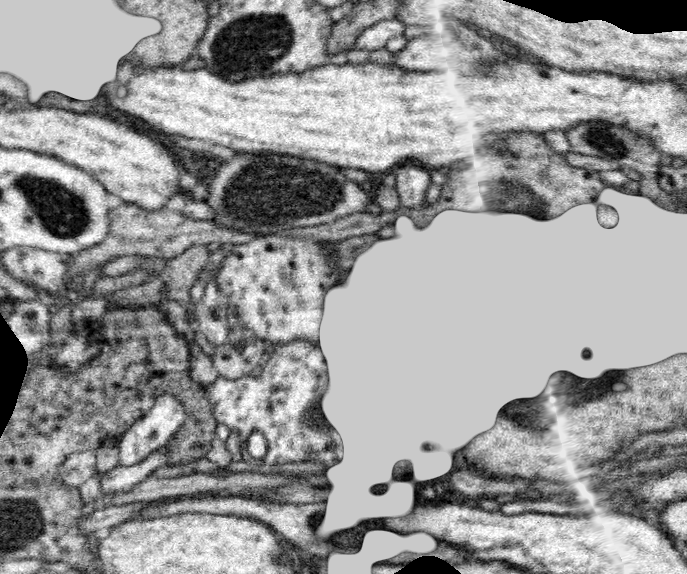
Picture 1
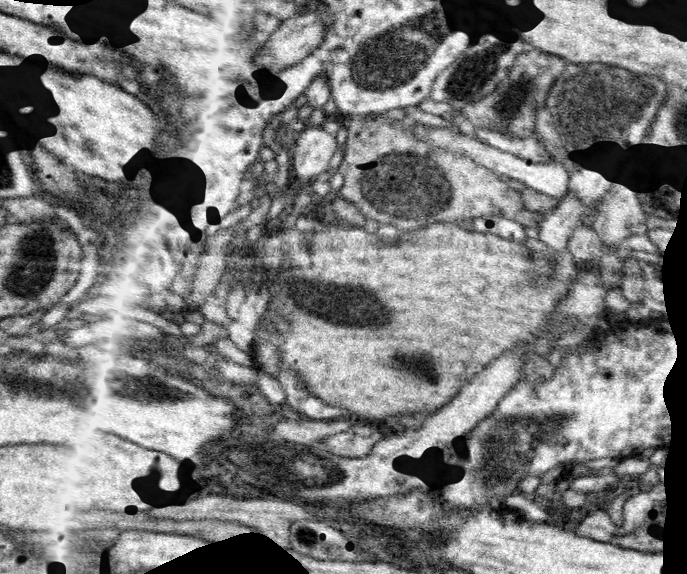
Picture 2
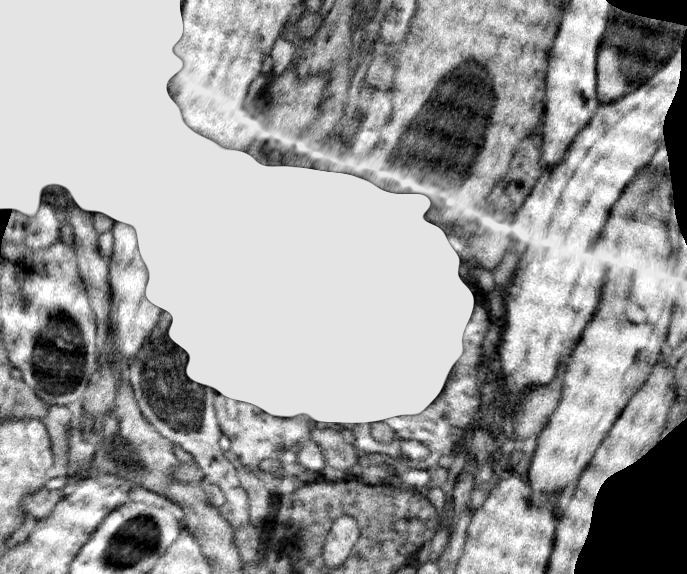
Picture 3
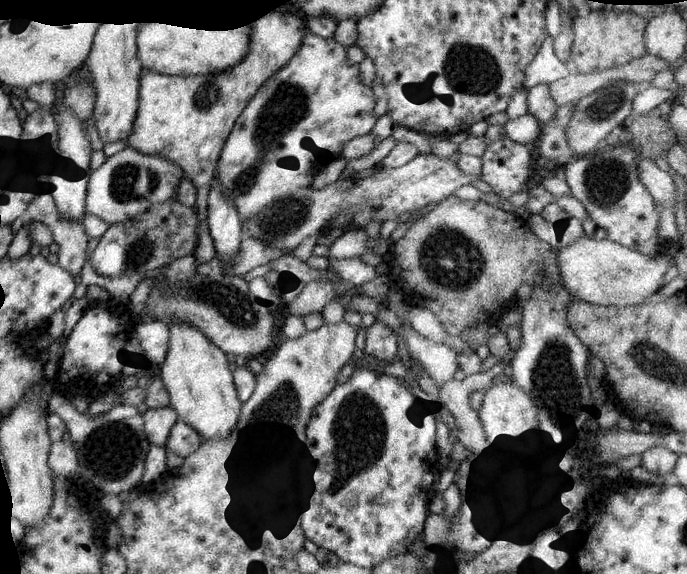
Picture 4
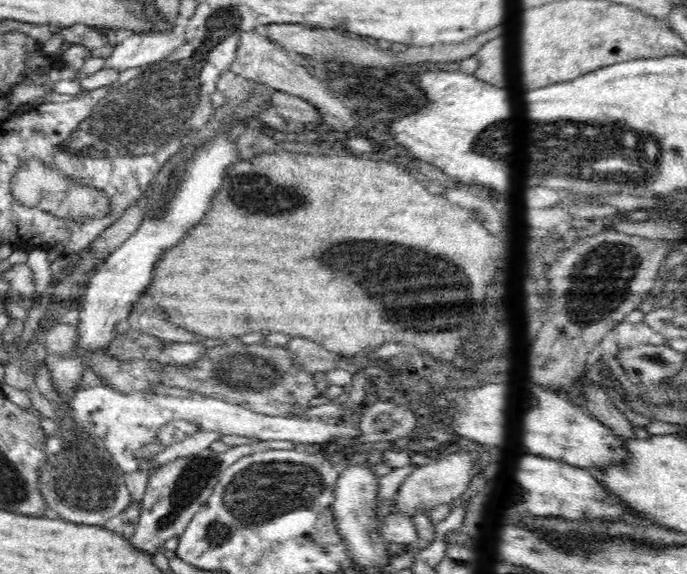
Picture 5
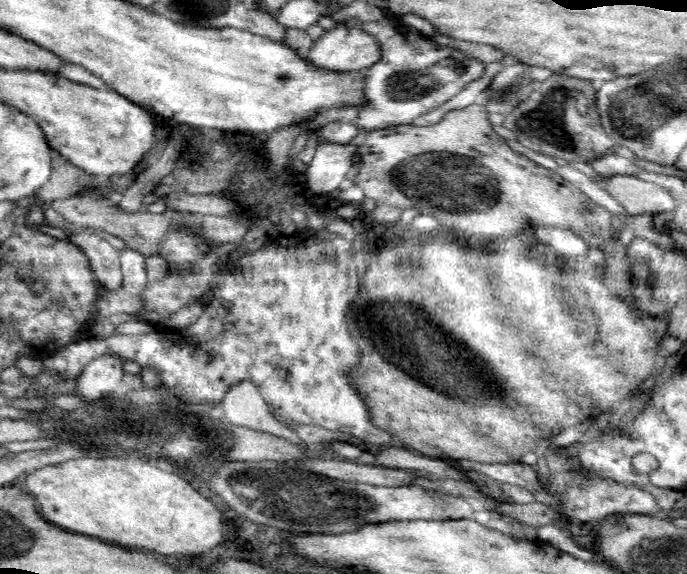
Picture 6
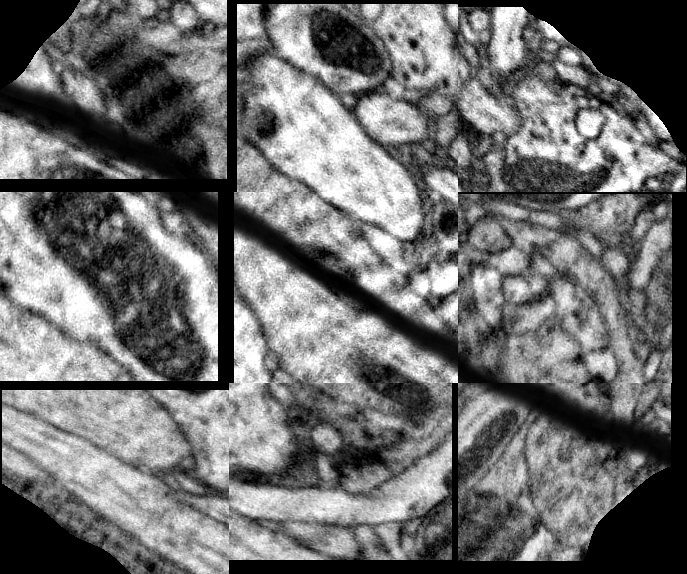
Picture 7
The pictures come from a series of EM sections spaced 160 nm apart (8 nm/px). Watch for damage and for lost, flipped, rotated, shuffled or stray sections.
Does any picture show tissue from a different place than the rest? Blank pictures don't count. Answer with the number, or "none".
4

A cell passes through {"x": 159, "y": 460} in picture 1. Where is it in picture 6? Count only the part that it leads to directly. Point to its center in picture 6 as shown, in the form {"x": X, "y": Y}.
{"x": 103, "y": 375}

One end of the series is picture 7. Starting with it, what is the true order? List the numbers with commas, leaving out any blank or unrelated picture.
7, 5, 2, 6, 1, 3

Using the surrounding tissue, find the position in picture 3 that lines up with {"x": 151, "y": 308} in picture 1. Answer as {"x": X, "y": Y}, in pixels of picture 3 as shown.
{"x": 257, "y": 512}

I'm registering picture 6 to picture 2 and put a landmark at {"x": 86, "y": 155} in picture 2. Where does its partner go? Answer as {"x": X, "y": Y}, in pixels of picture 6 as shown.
{"x": 108, "y": 166}

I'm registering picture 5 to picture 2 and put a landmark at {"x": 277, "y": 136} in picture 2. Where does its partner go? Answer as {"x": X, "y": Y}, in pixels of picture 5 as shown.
{"x": 404, "y": 419}

